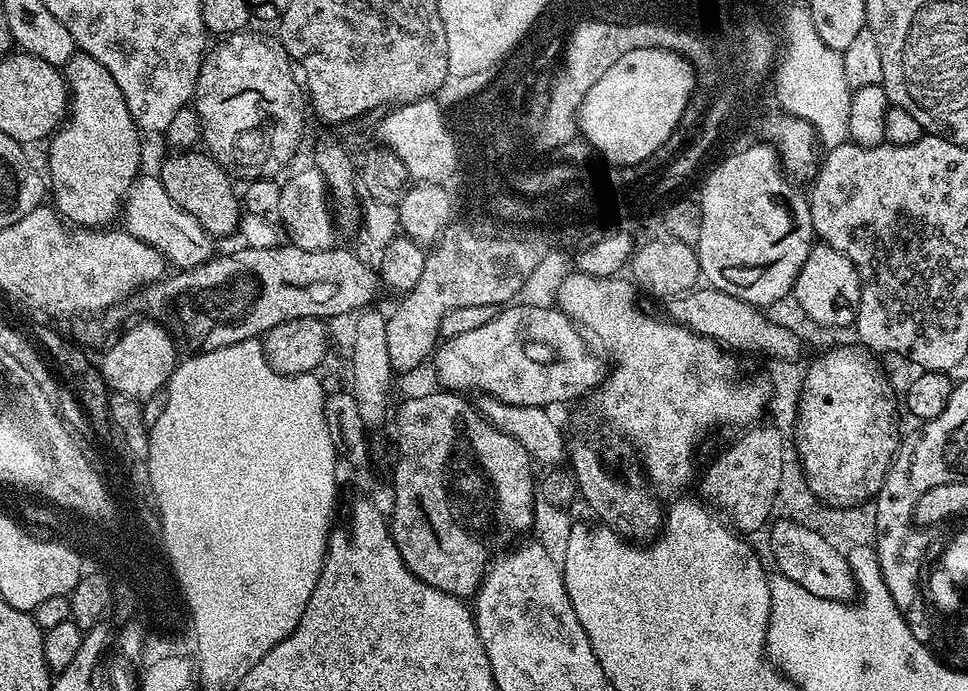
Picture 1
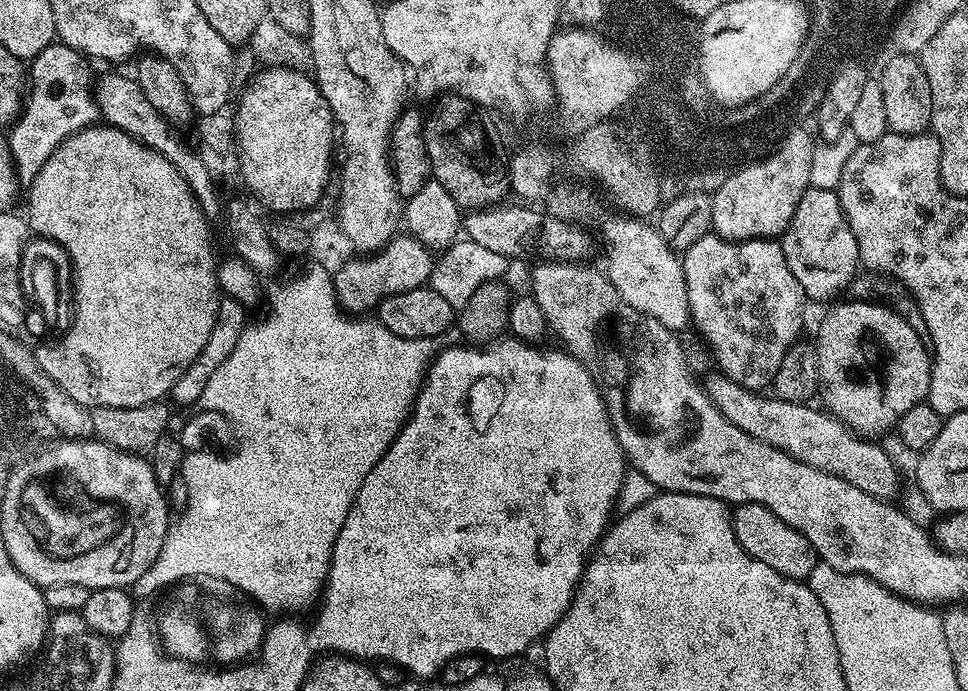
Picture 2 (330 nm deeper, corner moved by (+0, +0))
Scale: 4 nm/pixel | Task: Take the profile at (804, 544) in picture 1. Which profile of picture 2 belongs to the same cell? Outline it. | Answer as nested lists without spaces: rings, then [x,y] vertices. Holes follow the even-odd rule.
[[[741,504],[731,513],[732,529],[748,556],[758,562],[766,562],[770,570],[778,570],[786,580],[807,581],[808,575],[818,563],[818,557],[810,542],[794,526],[782,522],[778,514],[774,514],[761,504]]]

